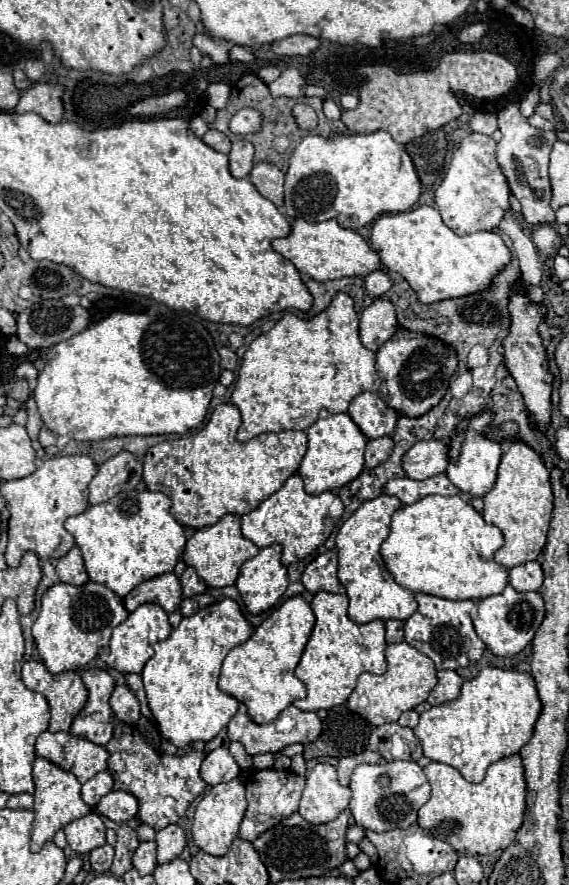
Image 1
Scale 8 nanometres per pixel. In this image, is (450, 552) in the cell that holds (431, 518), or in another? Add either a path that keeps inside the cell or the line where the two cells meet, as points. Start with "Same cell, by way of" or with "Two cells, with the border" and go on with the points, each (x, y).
Same cell, by way of (440, 535)

